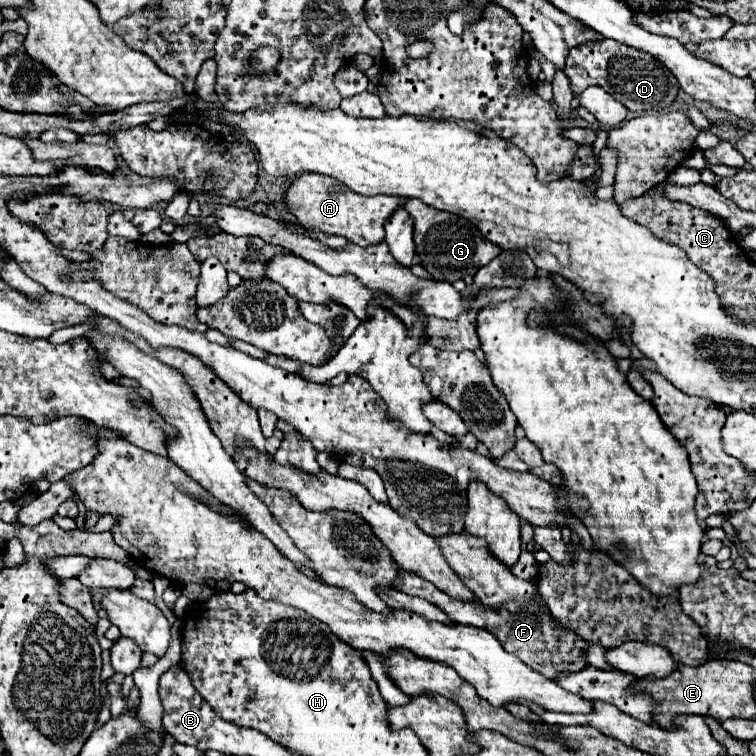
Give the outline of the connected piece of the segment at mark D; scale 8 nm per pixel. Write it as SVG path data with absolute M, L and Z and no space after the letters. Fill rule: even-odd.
M612 39L582 43L580 47L572 48L566 59L564 73L570 79L574 95L582 93L590 85L600 85L610 95L616 95L616 99L630 111L662 111L676 99L678 93L676 77L664 65L656 63L652 55L634 51L632 47Z

